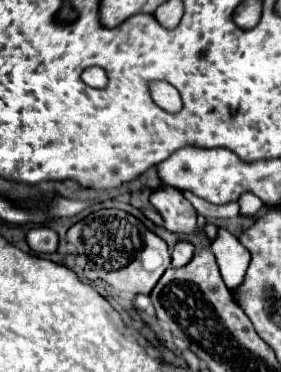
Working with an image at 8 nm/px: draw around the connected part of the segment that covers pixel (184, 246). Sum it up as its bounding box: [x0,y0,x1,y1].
[172,240,194,266]

